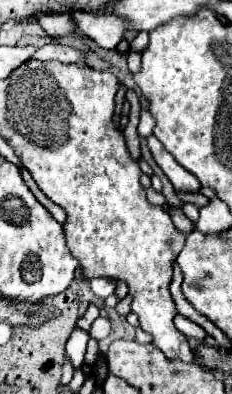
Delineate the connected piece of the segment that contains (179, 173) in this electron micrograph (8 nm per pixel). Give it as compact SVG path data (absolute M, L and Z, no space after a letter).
M148 136L148 148L152 152L152 158L156 160L156 164L162 168L162 172L168 176L168 180L172 182L172 186L176 190L182 190L182 192L196 192L200 190L200 182L188 172L184 170L160 144L160 140L156 136Z

